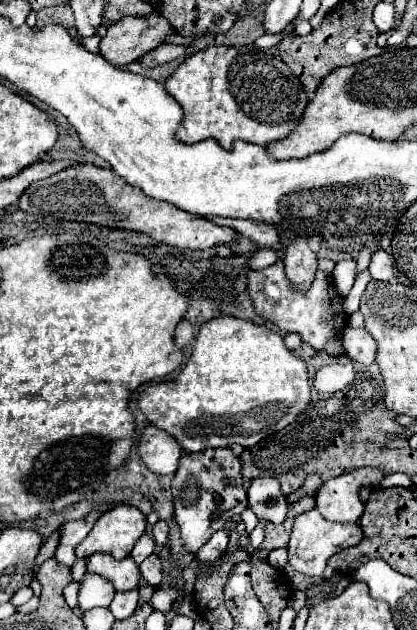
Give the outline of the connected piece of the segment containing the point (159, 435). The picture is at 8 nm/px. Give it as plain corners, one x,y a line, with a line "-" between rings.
144,426
138,442
138,456
154,474
174,474
184,450
172,436
156,426

